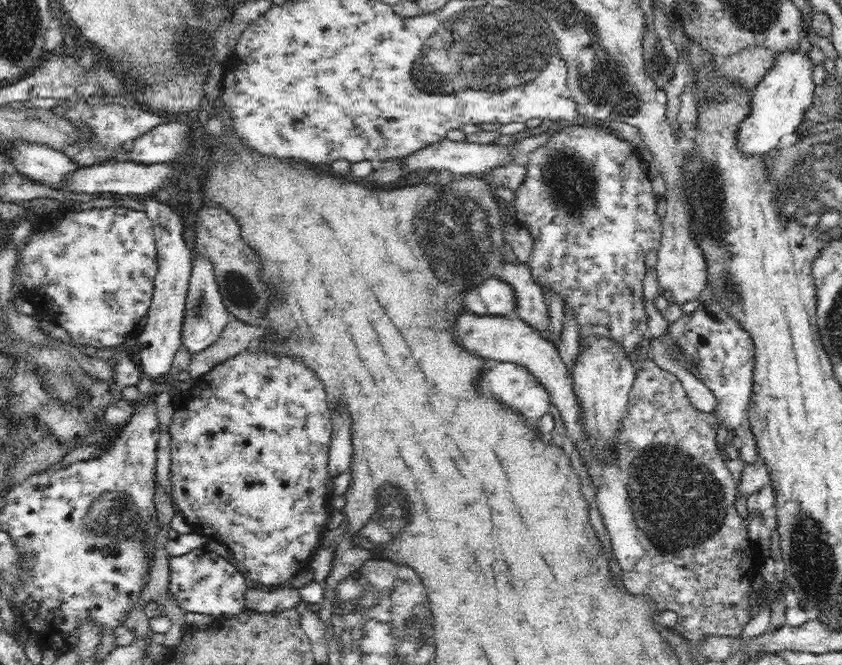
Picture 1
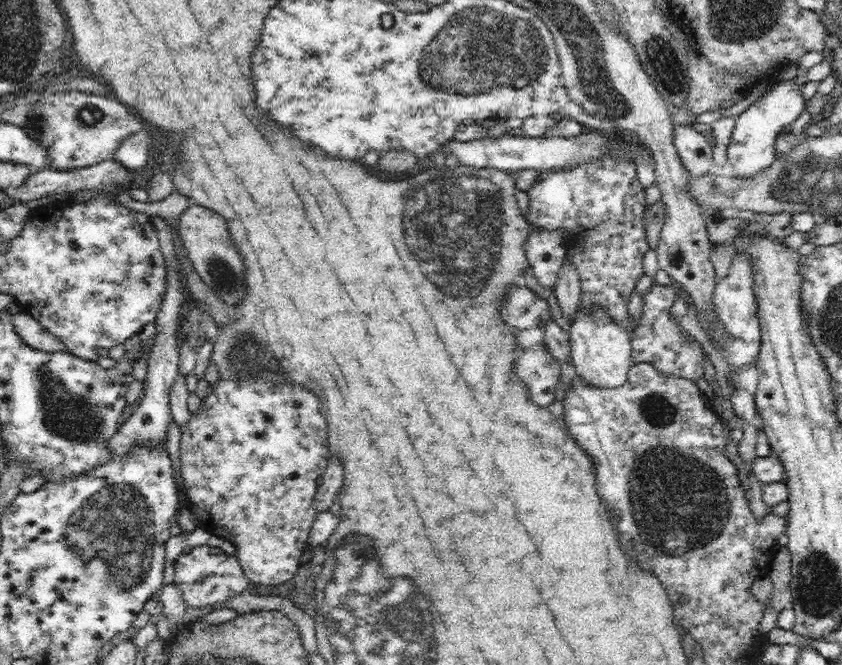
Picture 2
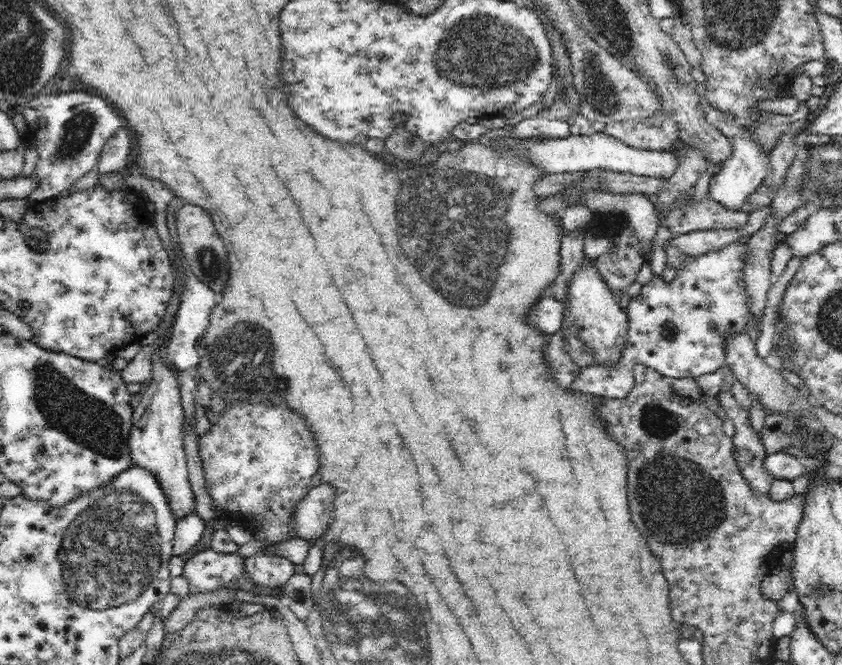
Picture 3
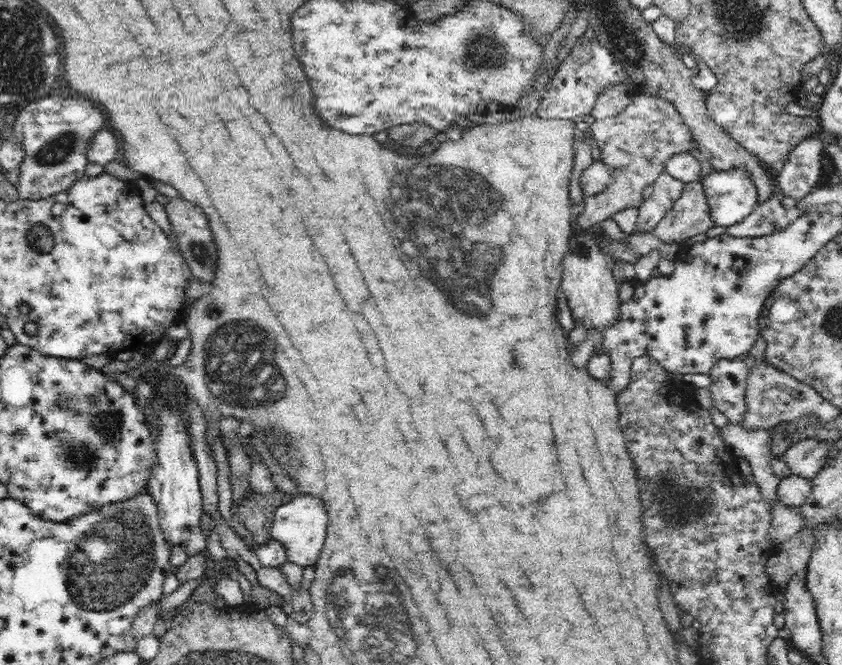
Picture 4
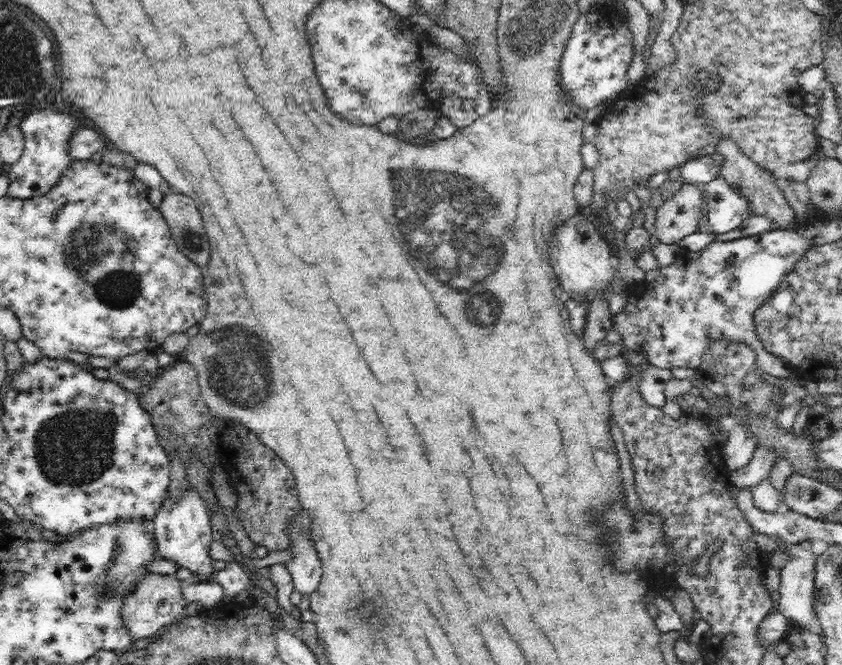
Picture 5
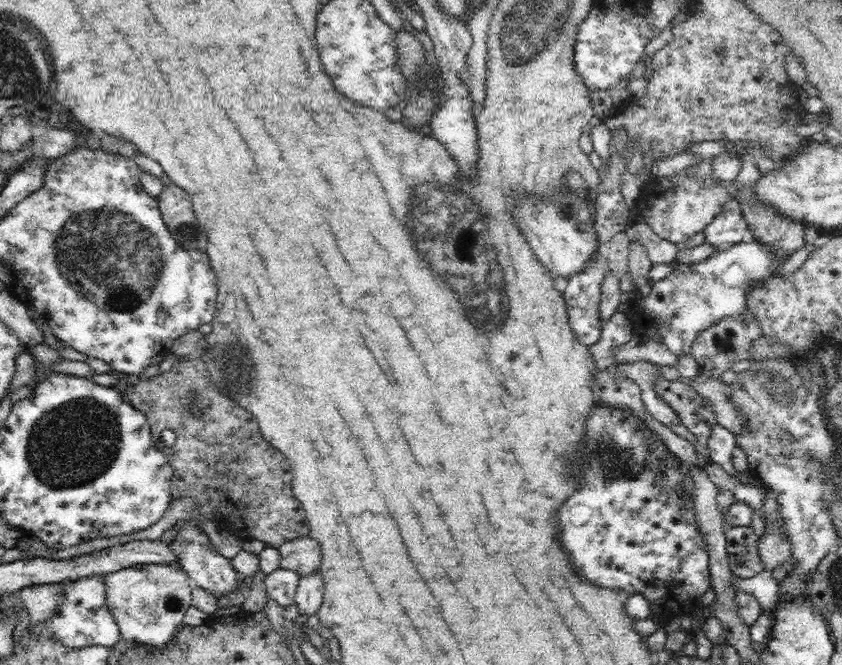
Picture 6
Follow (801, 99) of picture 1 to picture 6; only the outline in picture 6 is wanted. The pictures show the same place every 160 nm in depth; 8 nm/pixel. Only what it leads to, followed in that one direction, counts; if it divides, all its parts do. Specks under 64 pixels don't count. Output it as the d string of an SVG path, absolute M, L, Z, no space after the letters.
M732 204L731 209L727 210L723 216L712 221L703 230L706 244L717 246L718 252L738 245L743 241L747 231L747 221L744 219L743 210L738 204Z

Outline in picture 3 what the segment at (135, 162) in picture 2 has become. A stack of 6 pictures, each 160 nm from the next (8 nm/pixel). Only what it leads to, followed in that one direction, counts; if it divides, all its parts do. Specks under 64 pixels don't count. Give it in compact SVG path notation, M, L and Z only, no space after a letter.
M123 128L116 130L104 142L102 150L98 154L96 167L99 168L100 174L114 171L122 172L122 168L126 170L130 148L131 142L128 139L127 130Z

